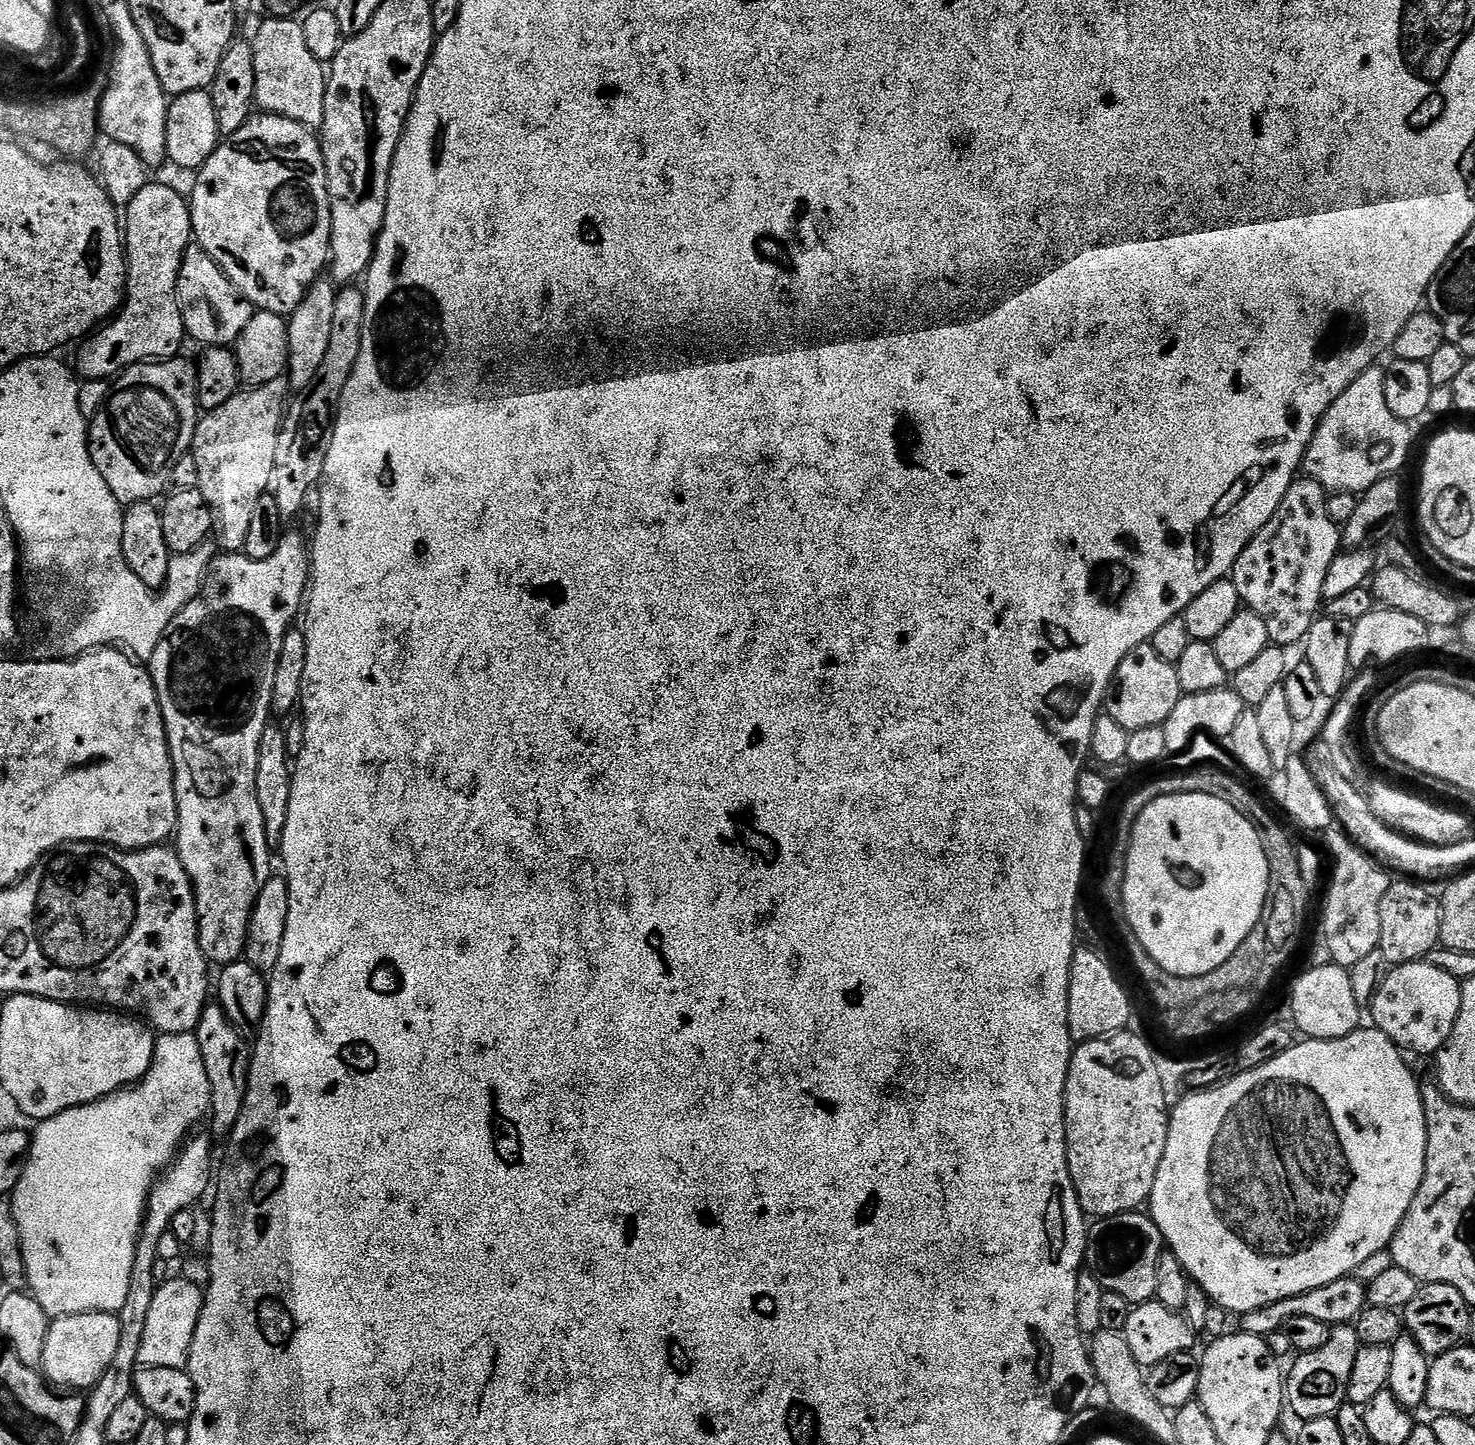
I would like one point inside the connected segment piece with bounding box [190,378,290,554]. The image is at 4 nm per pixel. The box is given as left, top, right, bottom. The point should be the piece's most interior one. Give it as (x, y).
(234, 444)

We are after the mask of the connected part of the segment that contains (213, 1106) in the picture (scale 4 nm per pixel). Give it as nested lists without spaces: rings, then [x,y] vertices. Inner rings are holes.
[[[219,1003],[207,1005],[194,1033],[198,1046],[202,1050],[202,1066],[206,1066],[206,1078],[210,1078],[210,1121],[211,1131],[217,1137],[227,1137],[232,1127],[238,1122],[238,1114],[242,1114],[242,1106],[246,1102],[248,1089],[248,1071],[252,1065],[252,1048],[244,1041],[245,1034],[232,1024]]]

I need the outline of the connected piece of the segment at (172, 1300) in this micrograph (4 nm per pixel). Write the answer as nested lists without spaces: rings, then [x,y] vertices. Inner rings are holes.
[[[174,1278],[165,1283],[163,1281],[157,1287],[153,1305],[150,1306],[145,1333],[142,1334],[142,1343],[138,1348],[138,1366],[185,1369],[203,1304],[204,1292],[201,1285],[199,1288],[192,1281],[184,1278]]]

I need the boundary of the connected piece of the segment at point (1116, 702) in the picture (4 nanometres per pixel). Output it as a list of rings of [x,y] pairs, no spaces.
[[[1151,643],[1140,644],[1130,650],[1118,666],[1112,687],[1108,689],[1106,714],[1129,733],[1146,726],[1163,726],[1174,706],[1178,706],[1181,695],[1175,664],[1166,662],[1166,658],[1158,655],[1158,650],[1154,650]]]

